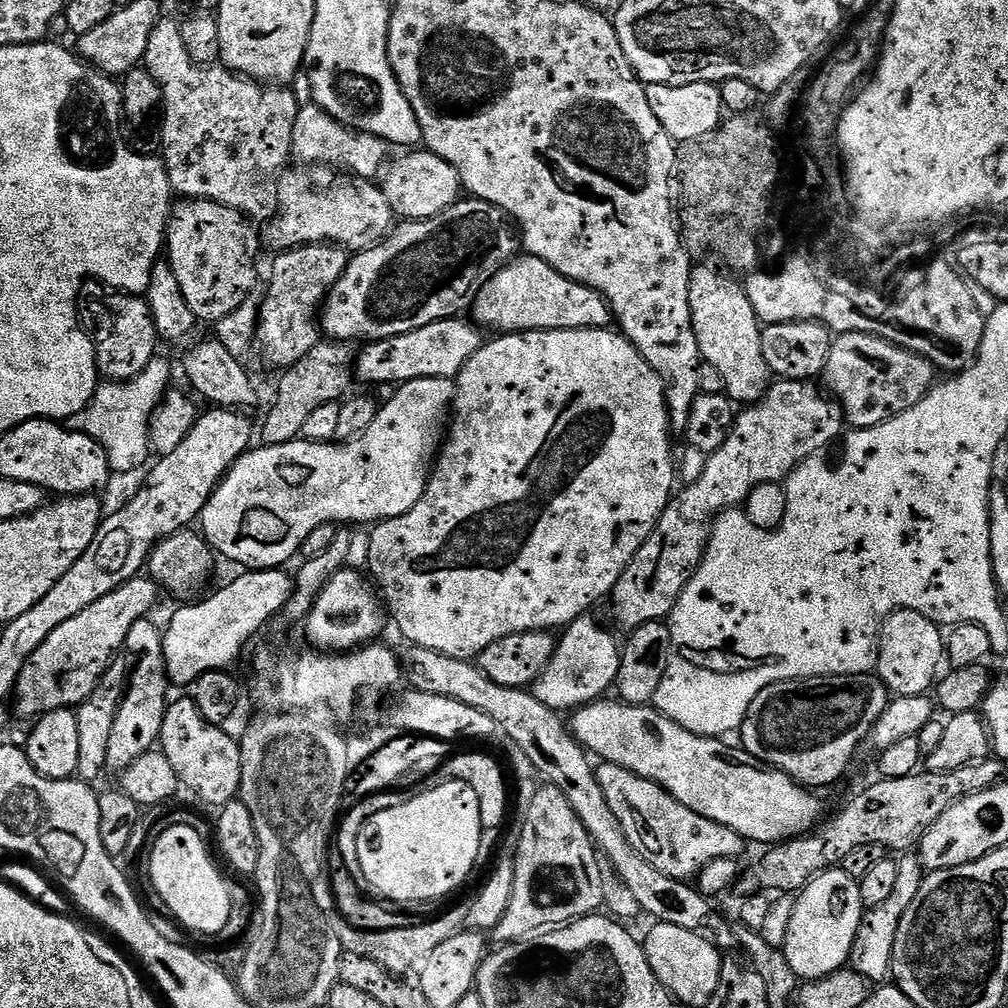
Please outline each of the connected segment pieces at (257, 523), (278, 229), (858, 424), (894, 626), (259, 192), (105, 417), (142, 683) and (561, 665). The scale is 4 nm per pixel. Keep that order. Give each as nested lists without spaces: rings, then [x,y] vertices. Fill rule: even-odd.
[[[439,376],[411,380],[393,392],[396,393],[384,405],[379,405],[370,430],[354,440],[315,444],[313,440],[297,438],[285,444],[253,447],[239,456],[202,510],[198,524],[204,539],[223,559],[225,556],[241,564],[241,569],[280,568],[299,553],[302,542],[318,526],[375,526],[382,520],[406,514],[422,498],[432,475],[432,466],[442,447],[442,426],[449,423],[456,388],[449,377]]]
[[[285,171],[278,180],[280,217],[265,230],[265,242],[275,250],[301,248],[307,244],[334,244],[353,253],[364,252],[373,244],[380,243],[394,227],[394,213],[390,202],[386,202],[383,187],[371,179],[359,179],[351,174],[342,177],[342,180],[330,181],[325,188],[315,188],[302,173]]]
[[[845,332],[837,335],[832,341],[832,349],[822,373],[822,380],[828,383],[827,391],[838,401],[844,419],[853,429],[873,428],[888,419],[913,408],[934,387],[934,369],[929,360],[918,354],[908,352],[889,340],[880,336],[872,336],[869,332]]]
[[[900,609],[887,617],[881,628],[876,672],[893,695],[922,696],[935,685],[945,654],[946,640],[941,627],[918,611]]]
[[[161,18],[154,26],[142,66],[160,87],[164,169],[168,171],[173,193],[185,200],[225,204],[248,218],[266,215],[268,199],[274,196],[274,181],[285,171],[284,163],[292,156],[291,135],[302,105],[288,89],[291,87],[265,86],[223,66],[208,66],[201,70],[186,54],[186,48],[182,46],[182,30],[175,19]]]
[[[153,358],[146,370],[142,370],[142,374],[138,374],[133,380],[101,383],[92,396],[92,401],[77,416],[68,417],[67,427],[73,432],[94,438],[94,442],[98,442],[98,446],[106,450],[113,473],[132,472],[140,467],[143,469],[149,463],[148,425],[152,423],[156,407],[165,399],[171,380],[171,366],[160,358]]]
[[[152,618],[134,622],[134,626],[130,626],[130,634],[126,638],[124,648],[136,659],[136,668],[134,664],[120,709],[114,718],[106,753],[106,769],[109,773],[116,772],[115,774],[122,774],[130,766],[134,766],[134,762],[138,762],[142,754],[153,751],[159,745],[162,718],[166,718],[170,703],[170,681],[166,670],[164,633],[161,625],[156,625]]]
[[[592,614],[579,616],[573,624],[563,629],[562,635],[556,641],[556,649],[550,662],[530,685],[534,698],[538,698],[542,706],[553,708],[561,714],[568,714],[586,704],[596,703],[613,691],[620,669],[622,644],[594,617]]]

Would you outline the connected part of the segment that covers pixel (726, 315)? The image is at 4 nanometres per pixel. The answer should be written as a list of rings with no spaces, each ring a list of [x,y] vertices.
[[[700,262],[693,267],[690,278],[692,325],[698,338],[701,361],[718,370],[724,383],[724,392],[733,405],[759,404],[774,377],[766,366],[766,358],[762,358],[760,319],[754,314],[754,306],[750,306],[747,292],[731,278],[716,262]]]

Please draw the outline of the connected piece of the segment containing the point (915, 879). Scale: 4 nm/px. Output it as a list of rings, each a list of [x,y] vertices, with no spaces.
[[[905,855],[899,861],[899,866],[900,873],[898,874],[898,882],[894,885],[894,894],[890,894],[890,898],[886,898],[886,902],[882,902],[882,906],[865,911],[862,922],[858,926],[858,934],[854,934],[852,952],[848,956],[848,964],[852,971],[862,974],[869,982],[875,982],[875,980],[880,980],[876,982],[884,982],[889,979],[892,971],[894,938],[898,938],[898,926],[902,922],[902,914],[906,914],[914,894],[918,894],[920,884],[926,875],[915,855]]]

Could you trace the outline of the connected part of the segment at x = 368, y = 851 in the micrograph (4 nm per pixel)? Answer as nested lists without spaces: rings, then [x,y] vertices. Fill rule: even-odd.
[[[446,780],[435,786],[437,788],[421,796],[413,795],[402,806],[374,814],[358,834],[358,862],[362,866],[362,874],[366,874],[366,885],[369,889],[377,888],[385,901],[400,906],[416,906],[419,900],[440,900],[450,895],[471,874],[480,856],[482,829],[478,794],[474,794],[466,782],[457,780]]]

